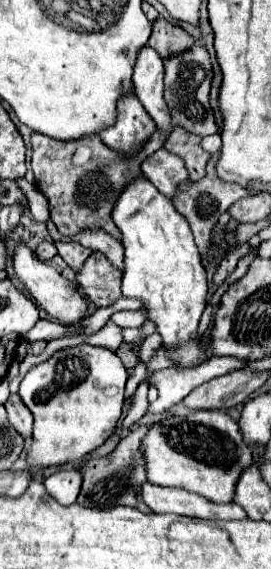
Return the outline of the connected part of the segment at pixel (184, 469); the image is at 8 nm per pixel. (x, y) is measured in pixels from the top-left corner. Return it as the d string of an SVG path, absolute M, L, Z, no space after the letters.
M195 411L187 417L169 417L163 421L157 421L149 427L147 435L141 439L139 455L145 461L145 473L147 481L163 487L181 487L191 493L203 495L205 499L213 503L231 503L235 493L235 483L245 467L251 465L253 453L251 447L245 445L241 431L237 423L223 411Z

